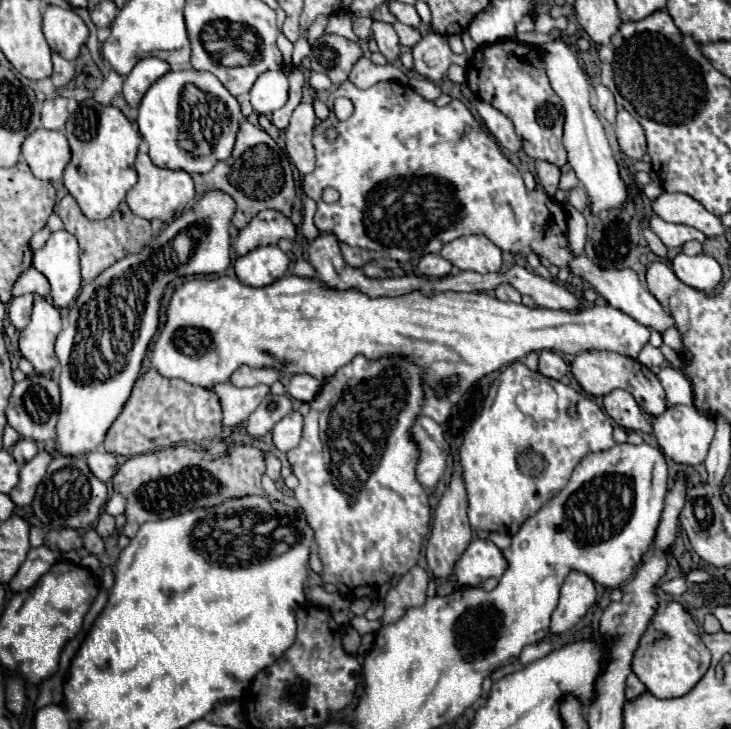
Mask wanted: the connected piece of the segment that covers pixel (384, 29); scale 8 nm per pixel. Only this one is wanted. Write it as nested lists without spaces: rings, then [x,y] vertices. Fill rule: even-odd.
[[[376,21],[376,23],[372,23],[372,33],[378,43],[380,53],[386,57],[388,63],[394,63],[400,55],[400,43],[398,43],[398,35],[396,35],[394,27],[390,23]]]

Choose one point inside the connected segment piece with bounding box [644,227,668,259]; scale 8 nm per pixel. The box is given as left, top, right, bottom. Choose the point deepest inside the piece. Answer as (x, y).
(656, 245)

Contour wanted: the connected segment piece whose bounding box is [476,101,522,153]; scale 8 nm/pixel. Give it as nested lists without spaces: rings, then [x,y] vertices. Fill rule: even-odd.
[[[476,101],[476,111],[482,117],[482,121],[486,123],[488,131],[496,137],[496,141],[504,149],[508,149],[512,153],[518,153],[522,149],[522,143],[520,143],[518,135],[512,129],[512,121],[506,115],[502,115],[498,109],[494,109],[486,101]]]

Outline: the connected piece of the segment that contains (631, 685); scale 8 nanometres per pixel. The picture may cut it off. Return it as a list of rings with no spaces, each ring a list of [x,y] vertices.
[[[630,673],[628,681],[626,681],[626,699],[634,699],[634,697],[642,695],[644,691],[646,691],[644,683],[640,683],[640,679],[634,673]]]

